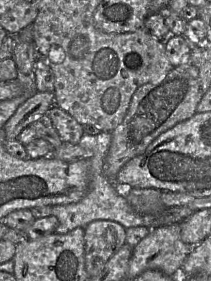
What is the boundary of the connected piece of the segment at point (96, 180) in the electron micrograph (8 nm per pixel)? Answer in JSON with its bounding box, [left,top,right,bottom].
[52,131,194,234]

